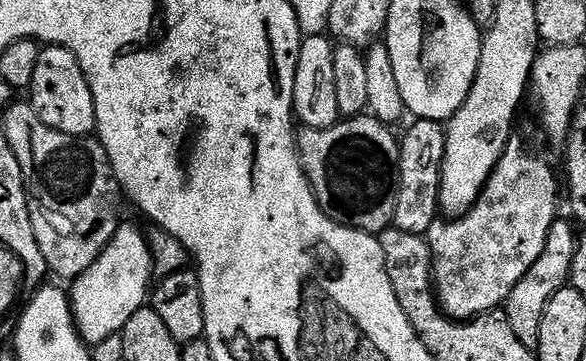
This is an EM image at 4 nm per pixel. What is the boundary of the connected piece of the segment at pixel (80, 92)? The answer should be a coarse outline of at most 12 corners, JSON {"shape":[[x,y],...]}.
{"shape":[[47,45],[28,101],[43,124],[95,133],[92,88],[68,48]]}

